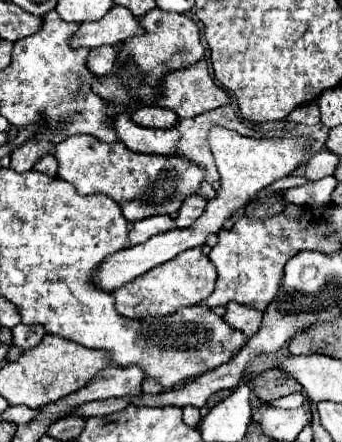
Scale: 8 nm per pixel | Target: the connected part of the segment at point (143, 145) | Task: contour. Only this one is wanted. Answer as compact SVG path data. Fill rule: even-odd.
M129 114L115 116L113 126L117 130L119 140L125 142L125 146L133 152L177 156L177 144L179 144L179 130L177 128L155 130L155 128L135 126L135 122L129 118Z

